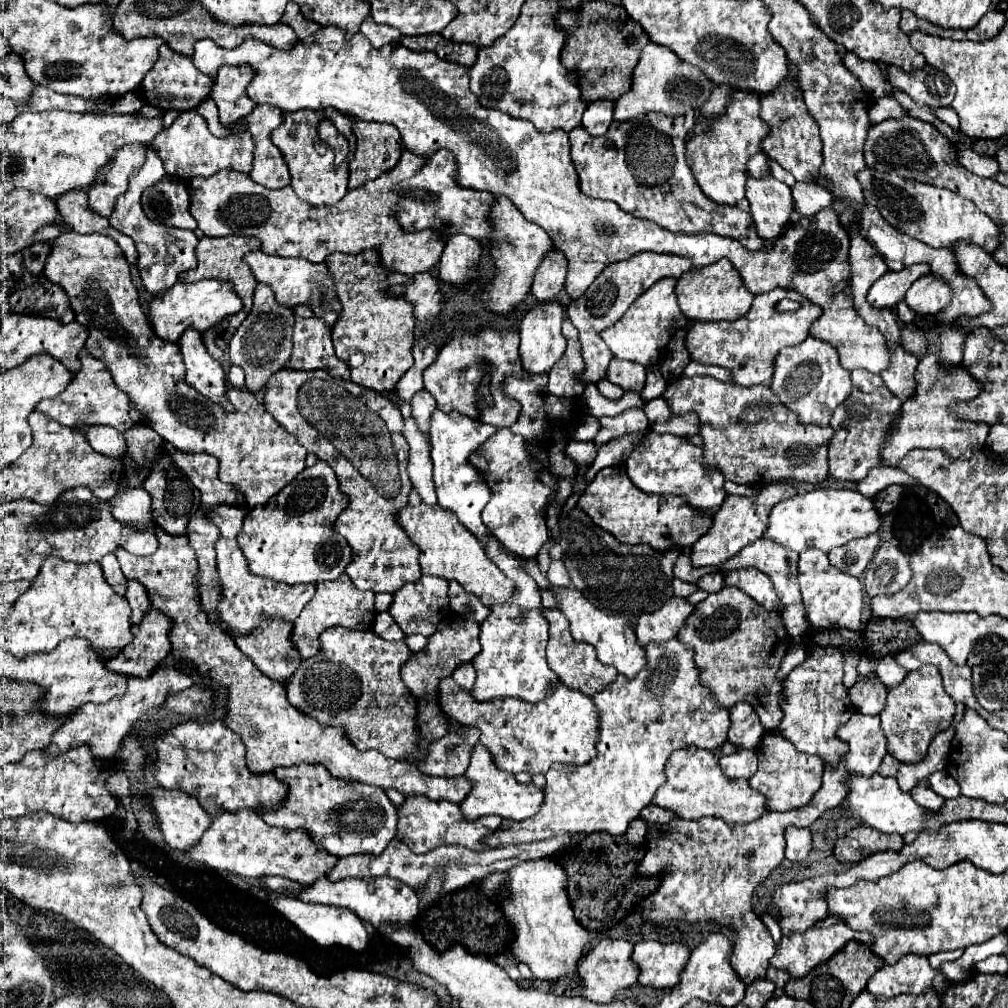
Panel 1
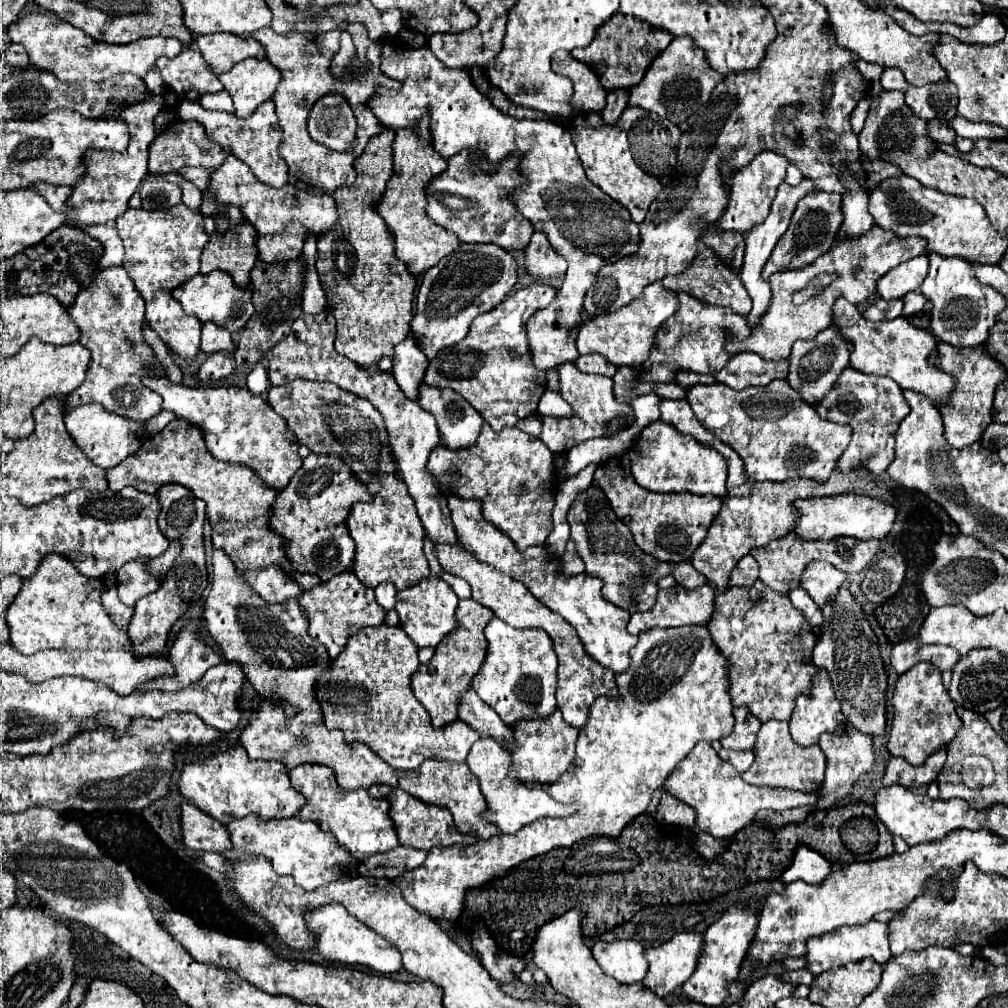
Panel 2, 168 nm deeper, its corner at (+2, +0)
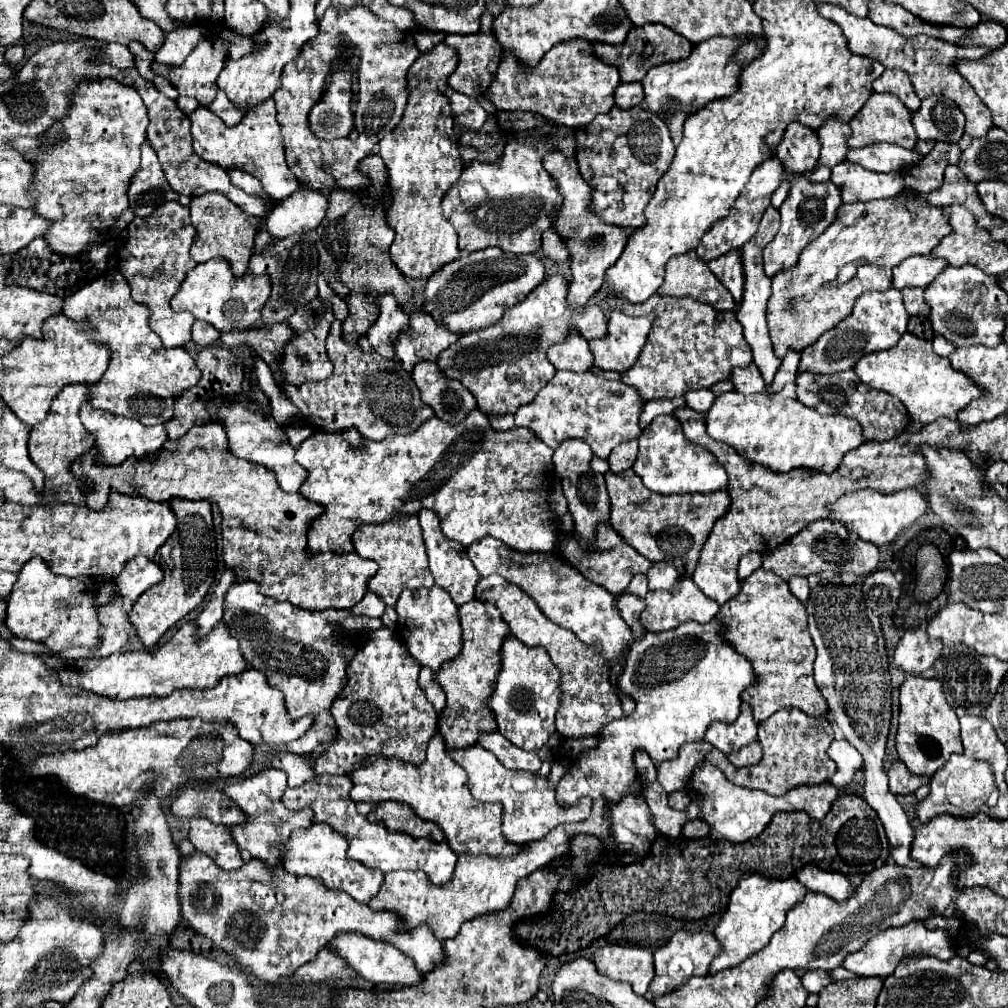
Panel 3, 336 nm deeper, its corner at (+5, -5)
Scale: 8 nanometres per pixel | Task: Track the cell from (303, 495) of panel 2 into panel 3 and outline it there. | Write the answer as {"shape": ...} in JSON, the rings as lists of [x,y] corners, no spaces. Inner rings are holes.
{"shape":[[[474,409],[462,423],[444,423],[440,421],[438,417],[432,417],[428,419],[424,425],[420,425],[418,431],[414,433],[408,433],[408,435],[390,435],[386,437],[384,441],[370,441],[366,437],[362,437],[358,433],[358,429],[348,429],[348,431],[340,431],[340,433],[324,433],[324,431],[316,431],[314,435],[310,435],[296,451],[296,461],[308,471],[308,479],[302,483],[300,487],[300,495],[302,497],[308,497],[310,501],[322,505],[322,515],[318,515],[312,523],[310,523],[310,529],[308,529],[308,555],[316,555],[316,553],[324,553],[324,551],[332,551],[332,553],[350,553],[354,551],[352,547],[352,533],[364,525],[364,523],[384,523],[388,519],[394,517],[394,513],[400,513],[400,515],[406,515],[406,513],[418,513],[420,509],[428,507],[432,511],[436,511],[436,515],[440,517],[440,523],[442,523],[442,531],[448,539],[452,541],[458,541],[462,545],[470,545],[470,543],[476,543],[480,541],[482,537],[490,535],[490,537],[496,537],[500,539],[504,545],[516,549],[516,551],[522,551],[522,553],[540,553],[540,551],[552,551],[554,543],[556,543],[556,535],[558,535],[558,517],[556,513],[552,511],[552,507],[548,507],[548,491],[552,489],[552,483],[554,483],[554,467],[552,467],[552,449],[548,449],[532,431],[524,429],[524,427],[514,427],[514,429],[508,429],[508,431],[496,431],[492,429],[488,417]],[[352,447],[364,447],[366,451],[364,453],[356,453],[352,451]]]}

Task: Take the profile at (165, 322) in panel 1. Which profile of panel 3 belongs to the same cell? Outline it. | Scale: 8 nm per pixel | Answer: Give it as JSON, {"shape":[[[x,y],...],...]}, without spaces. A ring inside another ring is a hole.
{"shape":[[[210,259],[188,271],[180,291],[172,299],[172,309],[190,311],[196,319],[208,321],[222,333],[246,331],[260,319],[260,309],[264,307],[268,297],[270,297],[270,279],[266,275],[256,277],[246,273],[246,277],[238,279],[232,275],[228,261]]]}

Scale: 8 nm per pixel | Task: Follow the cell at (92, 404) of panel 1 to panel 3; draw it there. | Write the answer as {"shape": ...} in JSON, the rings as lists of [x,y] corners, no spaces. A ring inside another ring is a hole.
{"shape":[[[120,271],[102,275],[84,285],[62,305],[62,313],[74,321],[88,321],[88,333],[110,349],[110,365],[98,383],[88,385],[88,403],[114,415],[138,419],[144,425],[164,423],[174,415],[174,397],[196,385],[200,371],[182,347],[166,349],[148,327],[148,307],[130,297],[130,287]]]}

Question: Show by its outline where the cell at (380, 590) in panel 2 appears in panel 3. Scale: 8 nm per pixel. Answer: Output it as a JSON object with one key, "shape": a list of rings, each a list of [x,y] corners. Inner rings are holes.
{"shape":[[[234,581],[224,599],[224,623],[230,635],[240,641],[240,651],[246,663],[262,671],[268,683],[284,693],[284,705],[292,719],[312,715],[312,731],[306,731],[302,739],[288,743],[290,753],[310,753],[316,745],[328,745],[336,733],[334,719],[330,715],[330,703],[338,697],[340,689],[346,685],[348,661],[342,657],[344,637],[336,629],[336,623],[344,615],[368,615],[382,617],[386,603],[376,593],[366,593],[364,599],[346,611],[324,609],[324,611],[304,611],[286,601],[276,601],[264,597],[258,585],[252,581]]]}

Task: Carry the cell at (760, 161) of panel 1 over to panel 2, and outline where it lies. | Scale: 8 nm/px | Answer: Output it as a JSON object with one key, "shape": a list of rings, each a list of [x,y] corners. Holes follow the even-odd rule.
{"shape":[[[763,152],[757,154],[753,158],[753,162],[749,166],[745,166],[745,170],[739,170],[733,178],[731,178],[731,202],[727,206],[727,212],[721,216],[721,220],[715,224],[717,230],[721,232],[749,232],[753,226],[757,226],[759,222],[763,222],[771,210],[771,202],[777,194],[777,186],[785,180],[787,174],[787,158],[775,152]]]}

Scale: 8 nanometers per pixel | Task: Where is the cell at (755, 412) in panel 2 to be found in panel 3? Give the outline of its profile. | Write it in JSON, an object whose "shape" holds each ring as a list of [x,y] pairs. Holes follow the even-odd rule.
{"shape":[[[736,391],[722,393],[706,413],[706,429],[712,439],[728,443],[748,461],[760,463],[776,473],[788,473],[796,467],[814,471],[836,471],[846,451],[862,443],[862,427],[856,419],[842,415],[824,417],[818,411],[802,405],[798,399],[782,397],[780,393],[744,397]]]}

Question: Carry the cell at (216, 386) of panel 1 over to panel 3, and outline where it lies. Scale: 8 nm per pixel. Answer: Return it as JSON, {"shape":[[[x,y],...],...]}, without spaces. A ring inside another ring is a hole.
{"shape":[[[168,201],[162,207],[158,207],[150,217],[134,217],[132,223],[118,235],[116,239],[116,253],[118,253],[118,271],[126,277],[128,285],[132,287],[132,299],[136,303],[144,303],[150,309],[150,327],[152,331],[162,339],[164,347],[186,347],[192,341],[192,313],[176,313],[170,307],[170,299],[180,289],[180,283],[184,281],[184,275],[196,267],[196,263],[190,257],[190,247],[196,237],[196,227],[190,223],[190,211],[188,207],[180,205],[178,201]]]}

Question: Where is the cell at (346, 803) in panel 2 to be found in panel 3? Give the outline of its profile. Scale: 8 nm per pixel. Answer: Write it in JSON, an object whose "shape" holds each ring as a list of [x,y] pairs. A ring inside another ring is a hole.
{"shape":[[[318,775],[296,789],[288,787],[282,795],[282,803],[288,809],[310,807],[314,811],[314,821],[324,821],[334,831],[340,831],[344,837],[348,837],[348,859],[356,859],[372,869],[382,869],[384,873],[394,869],[422,869],[430,881],[438,885],[452,879],[456,853],[448,847],[446,839],[442,843],[434,843],[430,839],[414,839],[402,831],[388,831],[382,823],[368,821],[366,815],[360,815],[356,811],[356,803],[348,797],[350,787],[352,783],[346,775]]]}

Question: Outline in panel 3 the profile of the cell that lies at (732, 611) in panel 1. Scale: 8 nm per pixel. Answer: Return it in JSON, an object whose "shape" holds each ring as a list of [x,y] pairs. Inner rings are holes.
{"shape":[[[764,569],[754,571],[744,581],[744,585],[740,585],[740,593],[732,601],[728,601],[720,607],[720,611],[716,613],[716,619],[722,623],[720,635],[752,663],[756,683],[744,691],[742,701],[752,707],[754,719],[758,723],[762,723],[764,719],[768,719],[770,715],[774,715],[776,711],[780,711],[784,707],[796,707],[810,717],[822,717],[826,713],[826,703],[814,683],[814,677],[812,677],[812,663],[816,657],[816,649],[814,649],[812,637],[806,627],[806,609],[790,593],[788,583],[784,579],[780,579],[778,575],[764,571]]]}

